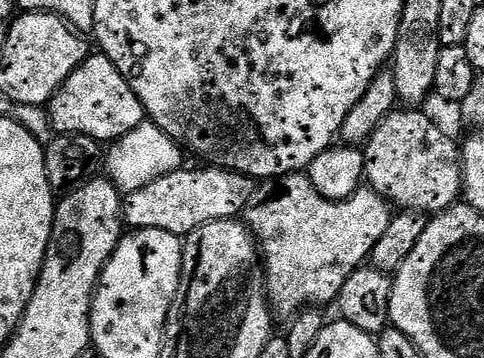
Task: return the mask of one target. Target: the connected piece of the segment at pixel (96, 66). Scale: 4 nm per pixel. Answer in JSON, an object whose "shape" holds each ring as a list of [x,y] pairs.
{"shape":[[[103,53],[89,54],[53,95],[56,96],[52,104],[47,104],[46,110],[56,135],[85,135],[101,145],[108,145],[130,133],[130,129],[146,119],[142,101],[134,89],[130,89],[126,77],[118,73],[118,69]]]}

